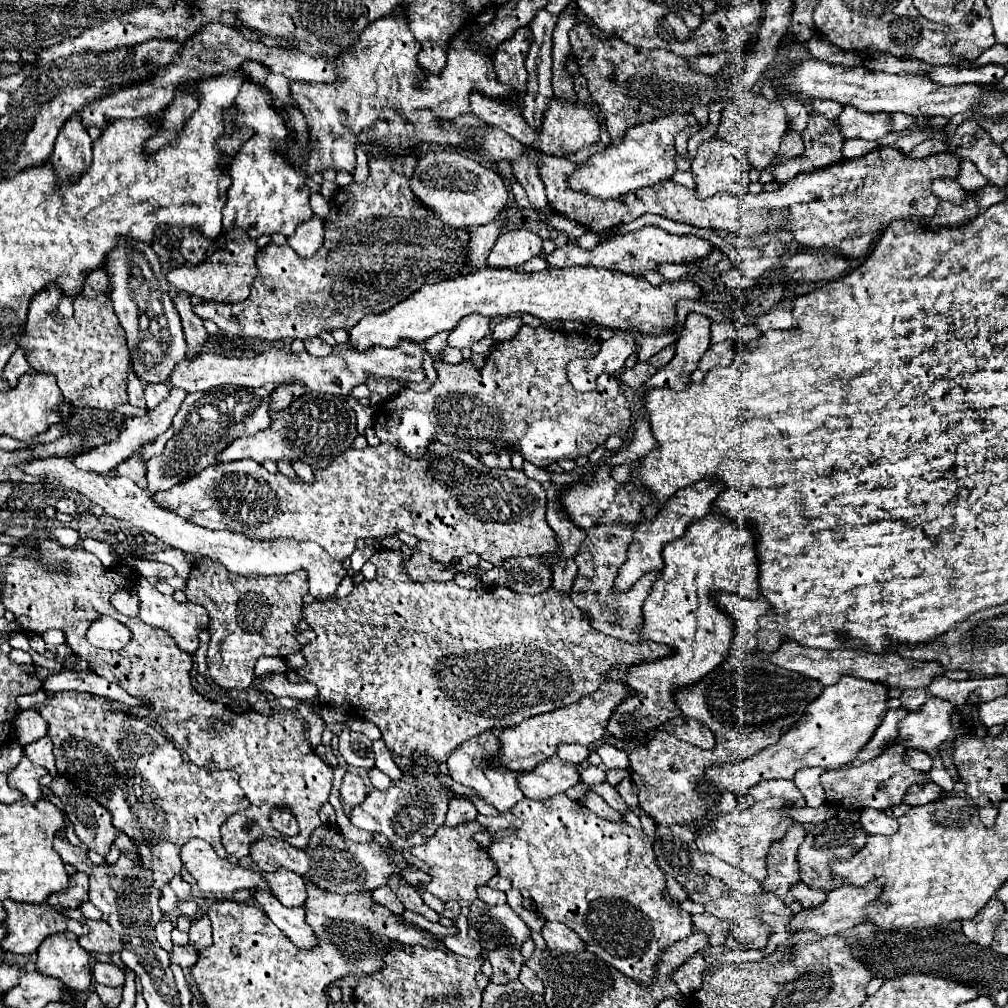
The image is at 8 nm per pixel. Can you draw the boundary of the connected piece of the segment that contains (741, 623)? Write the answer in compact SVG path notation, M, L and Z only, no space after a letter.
M719 594L717 596L717 604L723 606L723 610L727 610L727 614L731 614L733 622L735 622L735 634L733 634L733 642L731 648L751 654L757 648L757 632L759 632L759 616L763 616L767 612L767 602L763 598L757 600L745 600L737 594Z

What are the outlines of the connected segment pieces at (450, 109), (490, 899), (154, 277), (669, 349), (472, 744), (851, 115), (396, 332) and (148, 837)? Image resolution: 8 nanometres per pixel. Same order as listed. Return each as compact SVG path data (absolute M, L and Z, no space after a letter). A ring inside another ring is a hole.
M403 14L391 16L391 18L379 18L375 24L367 26L363 30L359 42L351 48L351 52L345 52L339 56L339 60L333 60L335 70L339 70L339 80L333 84L301 84L301 82L289 82L293 100L295 104L303 110L309 126L309 136L311 136L311 160L305 162L303 170L309 174L323 172L327 168L335 170L355 170L355 144L361 142L365 150L371 148L373 144L373 154L403 154L407 148L417 146L419 142L429 142L429 144L439 144L439 146L463 146L465 136L455 132L455 130L439 130L437 122L441 118L451 120L459 114L467 114L469 110L469 94L471 90L479 90L487 96L493 98L507 98L513 96L511 86L503 86L495 80L495 72L491 66L491 58L483 54L477 46L467 44L467 36L471 34L475 26L465 28L461 34L457 34L449 42L449 54L447 54L447 66L439 76L427 74L421 70L415 62L415 56L419 52L419 42L415 42L411 30L403 22ZM341 112L345 112L347 120L345 124L339 122Z
M479 886L477 894L479 894L479 900L483 900L488 905L493 906L506 903L506 894L500 890L493 890L492 888L487 888L487 886Z
M119 242L119 246L111 254L107 254L107 266L103 266L103 268L109 276L109 288L111 288L109 296L111 296L115 314L127 334L127 346L129 346L131 362L133 362L137 376L149 384L165 382L169 378L173 366L185 358L187 344L183 338L179 314L169 296L169 282L161 270L159 256L145 242Z
M669 344L669 346L665 346L661 352L657 352L655 356L651 356L649 362L659 370L659 368L663 368L663 366L673 358L673 354L675 354L675 346Z
M487 730L487 732L483 732L483 734L475 736L475 738L469 738L467 742L459 744L457 750L449 756L447 768L449 768L449 774L451 774L451 778L453 778L455 782L459 782L459 784L463 784L463 786L467 786L467 788L473 788L475 794L477 794L481 800L485 800L487 804L491 804L493 808L497 808L497 810L503 814L503 812L509 812L509 810L511 810L519 800L523 800L525 796L523 796L523 792L519 790L519 786L517 786L517 774L515 774L515 772L511 772L511 770L507 770L507 768L491 768L491 770L489 770L489 768L485 766L487 760L495 754L497 748L499 748L497 736L495 736L491 730Z
M853 106L843 108L841 116L835 120L835 126L839 126L843 140L851 140L851 138L879 140L891 132L887 114L883 114L883 112L867 114L867 112L855 110Z
M591 266L547 268L533 274L509 268L481 268L453 280L425 284L391 310L361 318L347 332L353 350L371 350L371 346L395 348L401 338L425 342L439 332L449 332L469 314L483 314L485 318L533 314L545 322L577 320L629 332L639 330L643 334L663 334L675 326L675 302L681 298L699 300L701 286L695 282L665 282L663 286L651 286L643 276L615 274Z
M55 692L41 708L39 708L39 714L41 718L45 718L45 722L49 724L49 730L47 730L47 738L51 738L53 742L53 756L55 756L55 768L57 768L57 774L59 776L65 776L67 780L71 780L73 784L77 784L85 794L91 794L91 798L95 798L99 804L105 806L105 810L111 812L113 816L113 826L121 832L125 832L129 838L133 838L133 844L137 846L139 850L139 856L141 856L141 862L143 866L147 866L147 870L151 870L151 880L153 884L157 886L157 890L163 890L163 886L167 886L171 882L171 878L175 878L177 874L181 874L181 860L179 860L179 850L181 846L191 840L191 838L201 838L205 842L209 842L215 852L221 856L221 858L227 858L227 852L221 844L221 834L219 834L219 828L221 824L235 812L239 810L245 810L249 806L243 790L239 788L239 778L235 772L231 770L205 770L205 768L199 768L195 766L193 762L189 762L177 748L171 740L167 740L163 734L159 734L151 724L135 718L135 716L129 716L129 714L123 714L119 710L115 710L115 706L107 706L105 702L99 702L99 700L93 700L89 694L83 694L83 692Z

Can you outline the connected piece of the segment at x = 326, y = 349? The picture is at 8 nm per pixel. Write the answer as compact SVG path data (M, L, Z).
M317 337L306 339L304 345L305 349L315 357L325 357L333 350L330 345Z

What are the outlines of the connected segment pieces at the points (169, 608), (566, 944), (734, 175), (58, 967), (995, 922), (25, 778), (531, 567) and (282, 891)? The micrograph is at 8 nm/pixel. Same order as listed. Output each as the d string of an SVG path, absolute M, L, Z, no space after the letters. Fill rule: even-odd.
M145 578L139 580L137 596L139 596L139 620L143 620L149 626L167 630L167 634L175 640L175 644L181 650L185 650L189 654L193 654L197 650L197 646L199 646L199 632L209 622L207 610L203 610L203 606L191 604L191 602L177 602L177 600L173 600L173 596L163 596Z
M545 922L541 936L545 938L549 950L553 952L583 952L585 942L565 924L561 922Z
M711 138L709 142L703 142L697 150L697 156L691 162L691 174L695 178L695 194L699 194L699 198L709 198L717 192L731 192L737 198L743 198L749 192L749 160L747 154L743 154L743 150L739 146L733 146L725 140L719 138Z
M53 934L37 950L37 972L57 978L71 994L91 986L91 956L77 944L75 934Z
M993 898L973 920L963 922L963 934L979 946L991 946L997 928L1003 920L1003 914L1005 914L1003 902Z
M25 755L22 756L17 768L13 772L7 772L7 778L9 778L9 786L23 792L29 802L39 802L43 798L47 798L41 790L41 784L39 780L47 774L47 768L43 766L36 766L31 763Z
M511 558L481 574L485 584L509 584L517 592L539 594L551 586L551 570L539 564L537 558Z
M277 870L273 874L265 874L265 878L267 878L267 884L271 886L271 892L277 896L277 900L283 906L295 908L305 904L307 892L305 892L303 878L299 874L289 870Z

